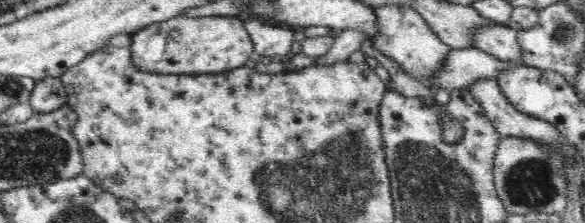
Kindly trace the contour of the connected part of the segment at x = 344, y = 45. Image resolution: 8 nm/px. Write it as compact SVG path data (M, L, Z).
M355 29L340 30L334 35L334 43L330 51L320 58L316 58L313 66L327 67L342 61L348 61L352 53L361 50L361 41L366 38L363 33Z

